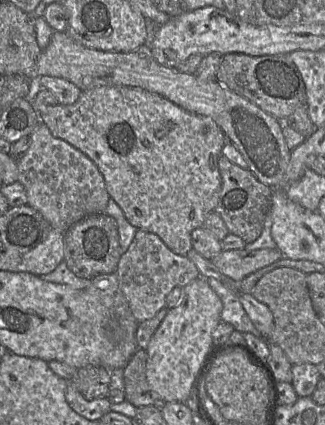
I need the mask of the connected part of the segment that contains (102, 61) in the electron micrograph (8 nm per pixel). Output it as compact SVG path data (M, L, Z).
M54 31L49 45L42 50L38 58L36 75L38 77L53 76L66 79L82 91L100 86L138 87L163 96L191 113L209 116L221 127L227 139L241 152L247 162L248 169L261 182L272 188L283 183L292 150L286 144L281 121L244 96L225 87L217 79L202 81L195 74L178 72L174 67L160 65L147 45L142 45L131 52L102 51L85 47L67 32Z

